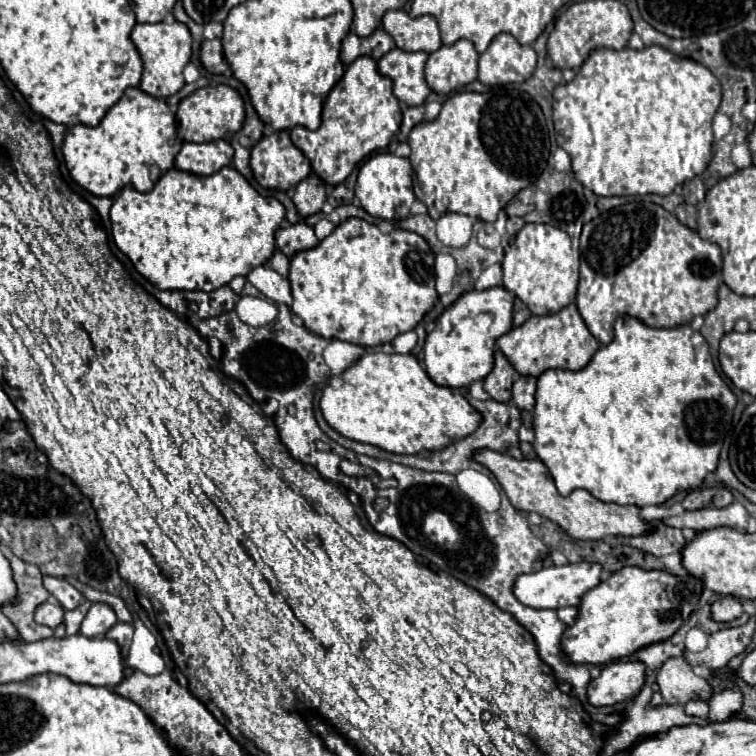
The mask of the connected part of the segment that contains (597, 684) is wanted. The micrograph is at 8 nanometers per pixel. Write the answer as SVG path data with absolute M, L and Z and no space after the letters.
M617 661L617 663L611 663L611 665L603 667L599 679L593 679L589 683L587 699L595 707L615 705L615 703L633 699L639 693L639 689L643 687L643 681L645 681L645 665L643 663L639 663L639 661Z

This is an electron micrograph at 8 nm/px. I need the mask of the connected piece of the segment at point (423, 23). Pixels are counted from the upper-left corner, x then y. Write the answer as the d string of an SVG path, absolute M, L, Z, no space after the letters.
M387 11L383 15L383 29L393 37L395 47L403 51L433 53L441 47L439 27L435 17L423 15L411 19L405 11Z

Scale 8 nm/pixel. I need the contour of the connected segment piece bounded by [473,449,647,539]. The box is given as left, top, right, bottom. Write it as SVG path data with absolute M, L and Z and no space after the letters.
M477 449L473 459L487 467L507 493L511 505L525 513L537 513L555 521L561 529L565 529L573 539L603 539L607 535L643 535L647 531L647 523L639 519L639 507L635 505L617 505L595 499L585 489L575 489L571 495L563 497L557 493L551 473L539 459L515 459L507 453Z

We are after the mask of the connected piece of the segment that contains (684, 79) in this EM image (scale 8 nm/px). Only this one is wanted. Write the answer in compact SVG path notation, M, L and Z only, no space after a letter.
M651 45L641 51L629 47L621 51L595 49L573 81L557 85L553 91L557 145L571 155L575 179L595 195L669 195L679 183L701 175L713 159L711 123L719 103L719 79L693 59L675 57L675 53L659 45Z

